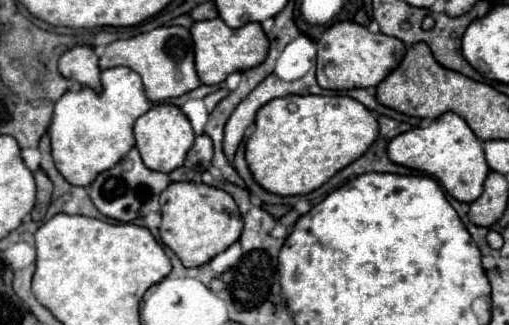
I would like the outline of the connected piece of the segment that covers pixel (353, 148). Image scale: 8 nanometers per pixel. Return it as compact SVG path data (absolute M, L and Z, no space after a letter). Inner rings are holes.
M283 96L271 100L257 112L255 132L245 146L245 158L253 172L253 178L269 192L279 196L309 194L325 184L333 174L355 162L375 142L379 124L371 110L349 96Z

